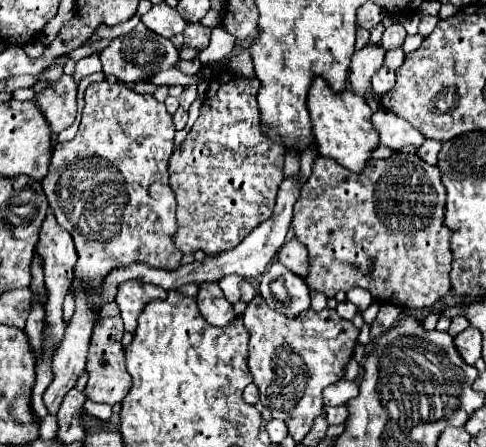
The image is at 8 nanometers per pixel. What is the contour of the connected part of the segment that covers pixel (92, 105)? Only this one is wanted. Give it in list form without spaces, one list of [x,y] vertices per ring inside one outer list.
[[[100,81],[90,83],[84,93],[84,111],[76,137],[66,143],[56,143],[54,147],[48,175],[42,179],[42,189],[60,227],[64,227],[74,239],[78,261],[72,283],[72,291],[76,291],[76,311],[66,327],[60,347],[54,353],[54,381],[44,393],[44,403],[52,415],[58,413],[64,395],[76,385],[80,373],[86,369],[94,323],[100,315],[100,307],[92,307],[90,303],[90,293],[102,287],[102,279],[106,279],[110,271],[130,263],[150,263],[150,267],[162,267],[170,271],[178,269],[182,263],[182,253],[174,247],[174,231],[178,227],[176,199],[168,183],[168,159],[174,151],[174,131],[172,115],[166,111],[164,103],[156,101],[152,95],[146,99],[146,95],[140,95],[118,83]]]

